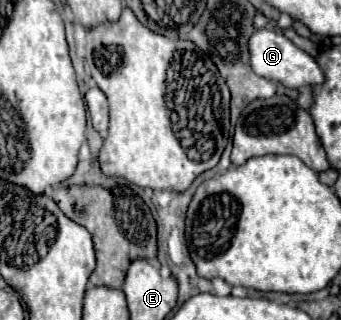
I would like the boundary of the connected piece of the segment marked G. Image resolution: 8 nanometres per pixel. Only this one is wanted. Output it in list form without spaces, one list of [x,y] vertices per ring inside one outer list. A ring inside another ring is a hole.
[[[257,29],[253,37],[249,37],[249,61],[257,75],[265,79],[279,81],[285,87],[299,89],[299,87],[313,87],[323,83],[323,73],[313,57],[309,57],[305,51],[295,47],[283,33],[273,29]]]

